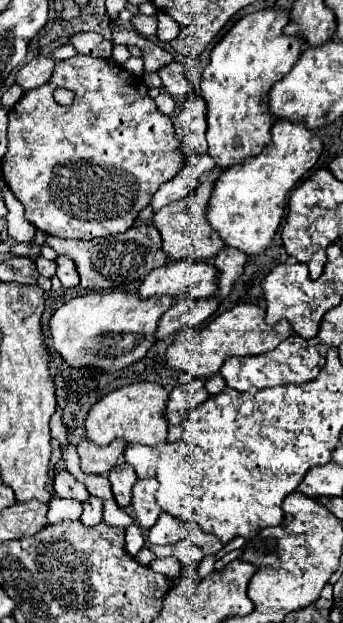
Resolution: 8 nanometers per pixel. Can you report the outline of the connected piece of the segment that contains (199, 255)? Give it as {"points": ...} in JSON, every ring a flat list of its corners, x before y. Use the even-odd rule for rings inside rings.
{"points":[[215,167,213,173,201,181,199,189,195,189,181,201,175,201,175,203,163,207,161,211,157,211,153,215,151,223,159,229,161,239,163,239,163,251,169,259,195,259,195,261,211,263,215,259,215,255,225,247,223,241,219,239,219,235,209,227,209,223,205,219,205,209,207,209,207,201,211,197,213,181,219,177,219,173,221,173,221,169]]}

